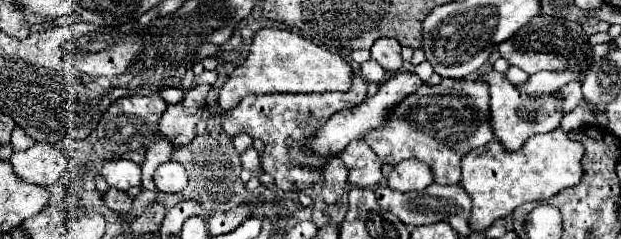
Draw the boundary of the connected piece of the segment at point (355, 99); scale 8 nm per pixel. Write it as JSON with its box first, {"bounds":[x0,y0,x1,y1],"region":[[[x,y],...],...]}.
{"bounds":[224,76,366,192],"region":[[[356,76],[350,92],[330,92],[330,94],[270,94],[270,96],[246,96],[236,108],[228,110],[224,114],[224,132],[232,138],[238,134],[248,134],[252,138],[258,138],[264,142],[264,154],[262,154],[262,168],[266,174],[274,178],[274,186],[288,192],[288,190],[308,190],[320,180],[320,168],[326,164],[326,160],[320,160],[318,164],[298,164],[300,160],[300,148],[304,146],[306,136],[314,132],[326,118],[330,118],[334,112],[352,108],[364,102],[366,96],[366,82]]]}

